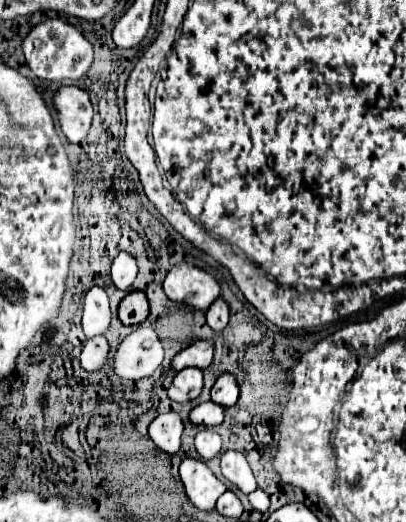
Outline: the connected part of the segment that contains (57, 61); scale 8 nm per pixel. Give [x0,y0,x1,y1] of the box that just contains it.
[23,19,93,81]

